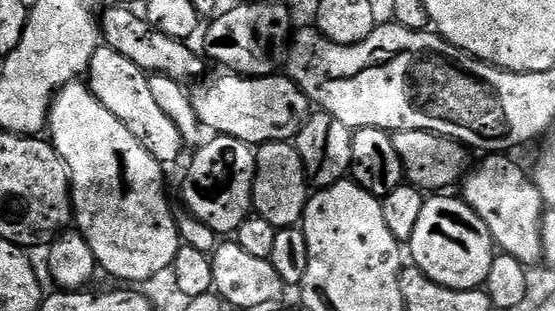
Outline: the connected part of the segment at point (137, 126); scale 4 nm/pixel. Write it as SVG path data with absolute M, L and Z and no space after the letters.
M99 46L96 54L92 54L88 83L92 94L100 98L100 102L104 102L104 106L112 110L112 114L116 114L116 118L120 118L120 122L124 122L124 126L128 126L128 130L136 134L136 138L140 138L152 158L156 158L164 166L170 166L181 158L184 141L180 126L176 126L176 122L172 122L172 118L168 118L168 114L160 110L160 105L152 94L150 76L140 66L136 66L136 62L124 58L124 54L116 54L116 50Z

